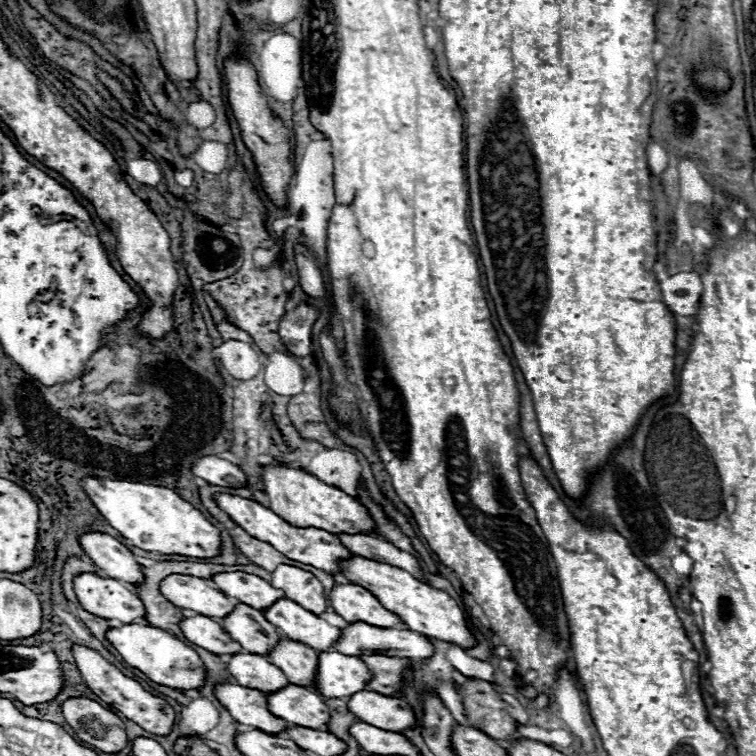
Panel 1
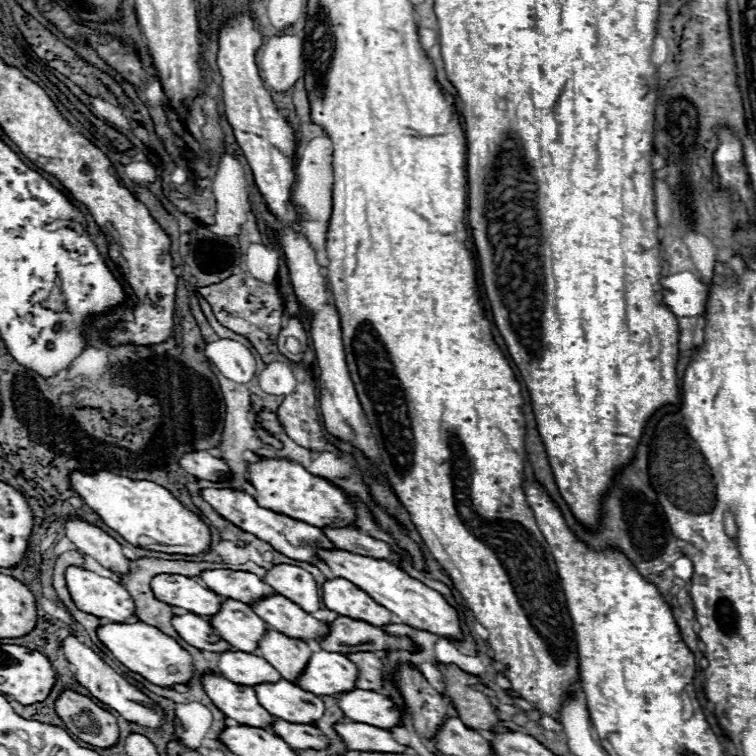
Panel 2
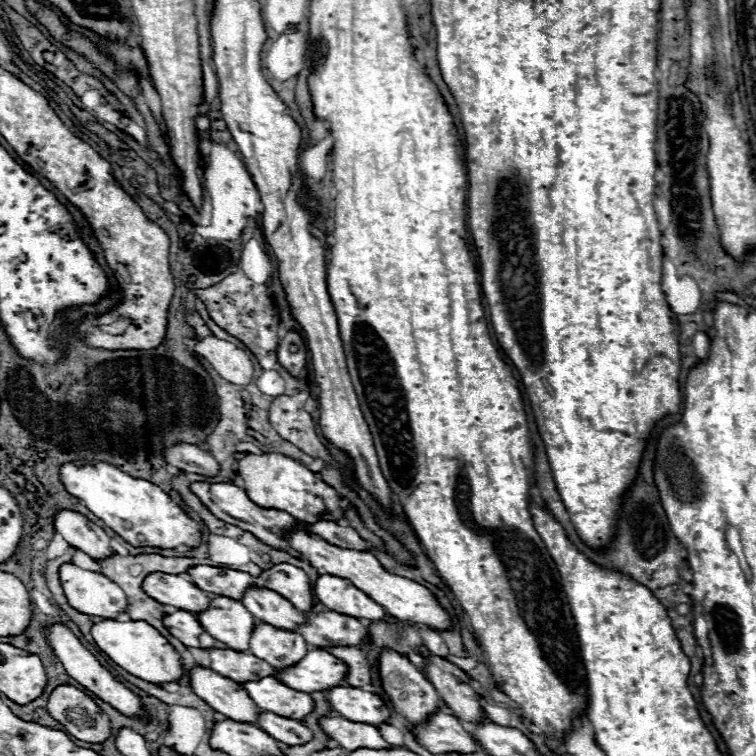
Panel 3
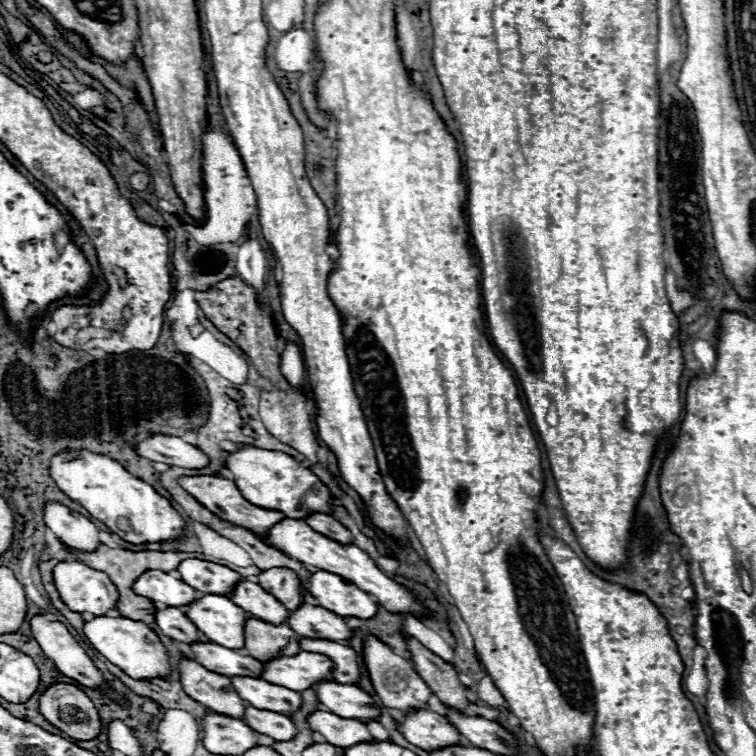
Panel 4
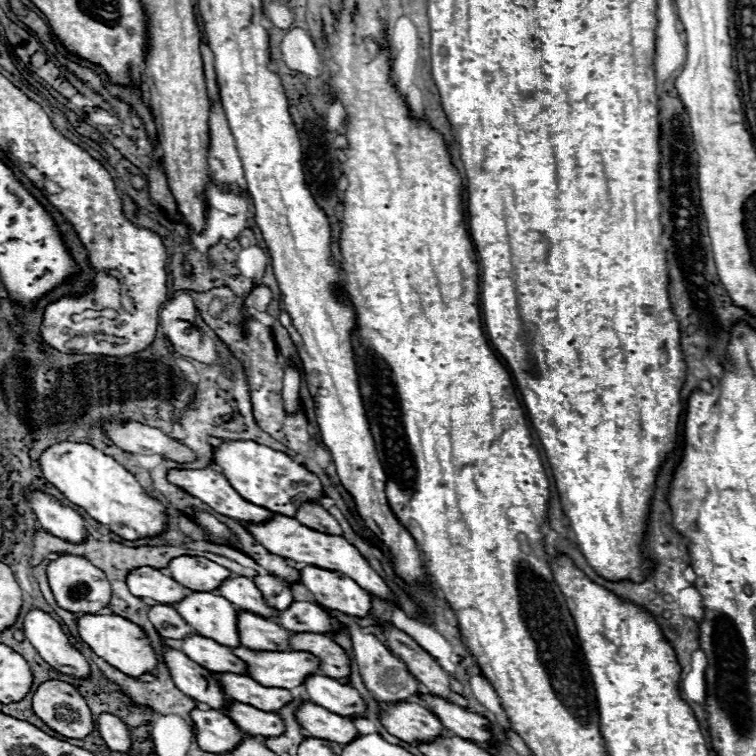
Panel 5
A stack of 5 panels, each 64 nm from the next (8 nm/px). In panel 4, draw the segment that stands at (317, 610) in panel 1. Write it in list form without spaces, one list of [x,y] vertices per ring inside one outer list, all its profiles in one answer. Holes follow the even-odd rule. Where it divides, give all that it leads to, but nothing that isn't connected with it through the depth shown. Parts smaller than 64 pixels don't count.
[[[270,568],[264,570],[258,576],[258,584],[274,594],[288,610],[296,610],[300,604],[304,604],[302,598],[302,582],[298,574],[290,568]]]

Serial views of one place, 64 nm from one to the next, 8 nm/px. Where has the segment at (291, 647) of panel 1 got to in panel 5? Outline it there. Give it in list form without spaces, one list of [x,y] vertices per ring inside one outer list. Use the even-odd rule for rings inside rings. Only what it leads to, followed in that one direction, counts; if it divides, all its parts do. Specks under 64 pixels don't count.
[[[240,610],[238,634],[240,644],[244,644],[244,648],[260,648],[266,652],[292,652],[290,632],[280,624],[256,616],[252,612]]]

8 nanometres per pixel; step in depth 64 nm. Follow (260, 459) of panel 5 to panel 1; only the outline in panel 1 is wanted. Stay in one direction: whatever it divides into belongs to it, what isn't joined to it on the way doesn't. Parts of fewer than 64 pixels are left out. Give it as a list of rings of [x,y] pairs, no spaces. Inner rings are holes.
[[[264,466],[262,474],[264,490],[270,498],[270,508],[288,520],[290,524],[296,524],[298,528],[320,528],[332,534],[356,534],[356,532],[368,532],[376,534],[376,524],[368,512],[366,506],[362,506],[356,498],[348,496],[346,492],[328,486],[320,482],[316,476],[306,474],[300,468],[288,468],[288,466]]]

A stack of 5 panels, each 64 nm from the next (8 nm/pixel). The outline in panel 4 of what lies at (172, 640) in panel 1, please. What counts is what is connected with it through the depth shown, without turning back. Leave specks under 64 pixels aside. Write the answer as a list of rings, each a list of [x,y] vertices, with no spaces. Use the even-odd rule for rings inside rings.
[[[94,616],[84,624],[84,634],[104,658],[108,658],[112,664],[116,664],[132,678],[152,680],[152,678],[164,678],[172,672],[172,664],[164,644],[160,642],[158,634],[144,622],[134,622],[128,618]]]

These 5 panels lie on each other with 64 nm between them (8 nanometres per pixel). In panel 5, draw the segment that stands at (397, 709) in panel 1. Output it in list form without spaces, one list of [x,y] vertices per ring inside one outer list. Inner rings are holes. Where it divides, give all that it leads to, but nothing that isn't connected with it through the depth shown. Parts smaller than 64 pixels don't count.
[[[314,674],[306,678],[304,688],[314,704],[320,704],[322,708],[336,712],[338,716],[352,718],[352,716],[362,716],[368,710],[364,698],[358,694],[356,688],[342,684],[334,678]]]

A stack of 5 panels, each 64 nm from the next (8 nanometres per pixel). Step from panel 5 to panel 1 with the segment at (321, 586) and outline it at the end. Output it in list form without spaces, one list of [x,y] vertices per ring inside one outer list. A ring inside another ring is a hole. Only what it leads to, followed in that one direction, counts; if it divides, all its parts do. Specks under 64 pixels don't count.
[[[336,584],[330,604],[346,622],[366,622],[378,628],[396,628],[402,624],[400,616],[388,612],[372,592],[358,584]]]

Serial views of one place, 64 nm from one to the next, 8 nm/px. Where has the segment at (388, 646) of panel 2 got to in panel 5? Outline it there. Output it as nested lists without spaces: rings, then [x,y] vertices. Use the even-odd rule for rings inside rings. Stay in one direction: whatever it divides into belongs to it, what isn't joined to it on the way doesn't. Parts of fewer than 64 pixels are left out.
[[[294,602],[288,610],[280,612],[278,620],[290,632],[312,632],[312,634],[334,634],[340,632],[340,626],[332,620],[332,616],[310,602]]]

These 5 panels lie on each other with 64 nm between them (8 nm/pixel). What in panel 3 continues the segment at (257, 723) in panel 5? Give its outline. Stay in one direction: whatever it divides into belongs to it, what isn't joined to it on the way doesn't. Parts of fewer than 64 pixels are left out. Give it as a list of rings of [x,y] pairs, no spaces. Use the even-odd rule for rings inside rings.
[[[262,712],[258,726],[268,732],[272,738],[276,738],[282,744],[288,746],[298,746],[298,744],[306,744],[314,738],[314,732],[310,728],[306,728],[302,722],[298,720],[290,720],[290,718],[282,718],[276,716],[272,712]]]

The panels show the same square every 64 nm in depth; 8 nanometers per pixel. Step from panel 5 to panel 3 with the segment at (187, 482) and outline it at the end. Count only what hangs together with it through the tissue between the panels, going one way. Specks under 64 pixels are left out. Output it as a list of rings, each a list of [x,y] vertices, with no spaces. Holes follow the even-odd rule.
[[[196,482],[190,486],[190,490],[206,504],[206,508],[220,520],[228,522],[228,524],[234,524],[246,532],[252,532],[258,540],[262,540],[264,544],[276,548],[276,550],[284,550],[288,552],[290,556],[294,558],[300,558],[300,554],[288,544],[288,540],[284,540],[284,534],[288,534],[292,528],[298,526],[298,520],[292,518],[290,514],[282,512],[282,510],[270,510],[270,508],[260,508],[256,506],[246,490],[234,486],[234,484],[206,484],[206,482]]]

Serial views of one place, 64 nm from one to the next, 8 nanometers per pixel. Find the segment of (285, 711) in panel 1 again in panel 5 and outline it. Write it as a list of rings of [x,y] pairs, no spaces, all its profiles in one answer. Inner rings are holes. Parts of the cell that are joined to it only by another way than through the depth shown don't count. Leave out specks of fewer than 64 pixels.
[[[214,674],[220,684],[224,686],[226,694],[242,704],[252,704],[254,708],[260,708],[264,712],[276,712],[282,706],[290,704],[294,696],[286,688],[272,688],[272,686],[262,686],[250,676],[240,676],[240,674]]]

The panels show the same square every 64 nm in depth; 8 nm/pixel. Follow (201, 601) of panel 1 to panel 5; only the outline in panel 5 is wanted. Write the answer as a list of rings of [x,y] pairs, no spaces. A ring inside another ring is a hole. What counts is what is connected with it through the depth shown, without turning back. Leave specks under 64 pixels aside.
[[[150,566],[130,572],[126,584],[134,596],[150,598],[160,604],[176,604],[176,602],[184,600],[184,596],[188,596],[188,592],[192,592],[190,588],[176,582],[172,576],[164,574],[162,570],[150,568]]]

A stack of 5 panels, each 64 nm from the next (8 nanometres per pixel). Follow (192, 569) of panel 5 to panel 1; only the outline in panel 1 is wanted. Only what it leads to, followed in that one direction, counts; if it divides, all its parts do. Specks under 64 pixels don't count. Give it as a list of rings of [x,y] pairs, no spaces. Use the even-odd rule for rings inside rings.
[[[226,572],[226,574],[216,574],[212,578],[216,588],[220,588],[226,596],[236,598],[242,604],[248,604],[256,610],[264,610],[272,606],[276,600],[286,598],[284,592],[278,588],[270,586],[266,580],[246,574],[246,572]]]

